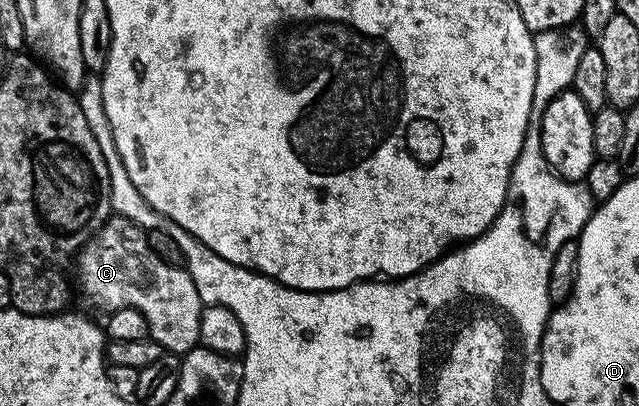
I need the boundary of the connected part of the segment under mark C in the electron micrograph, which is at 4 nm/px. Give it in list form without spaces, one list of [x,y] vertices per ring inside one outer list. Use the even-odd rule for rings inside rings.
[[[113,215],[107,223],[92,236],[78,254],[74,269],[80,272],[80,293],[96,309],[104,309],[105,314],[113,313],[122,307],[134,307],[146,315],[148,332],[165,351],[172,355],[183,355],[200,345],[200,310],[202,302],[194,279],[190,279],[188,270],[171,261],[163,261],[148,242],[148,234],[125,217]]]

